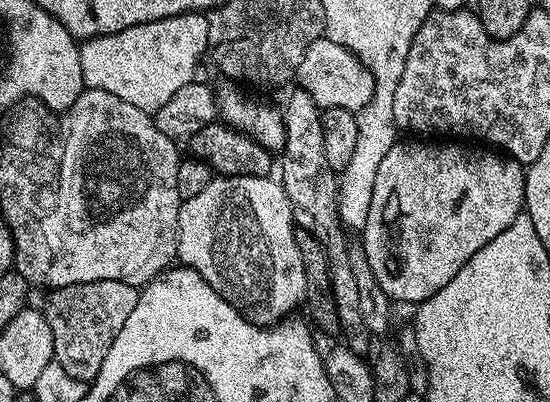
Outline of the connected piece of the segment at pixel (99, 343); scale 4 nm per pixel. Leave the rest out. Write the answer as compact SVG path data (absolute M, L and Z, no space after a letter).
M102 280L57 288L48 295L51 297L47 300L45 315L53 330L55 360L65 366L65 372L74 380L95 379L101 362L105 362L105 354L109 354L109 346L113 346L113 338L121 334L121 326L125 326L129 314L133 314L139 294L140 289L125 282Z

